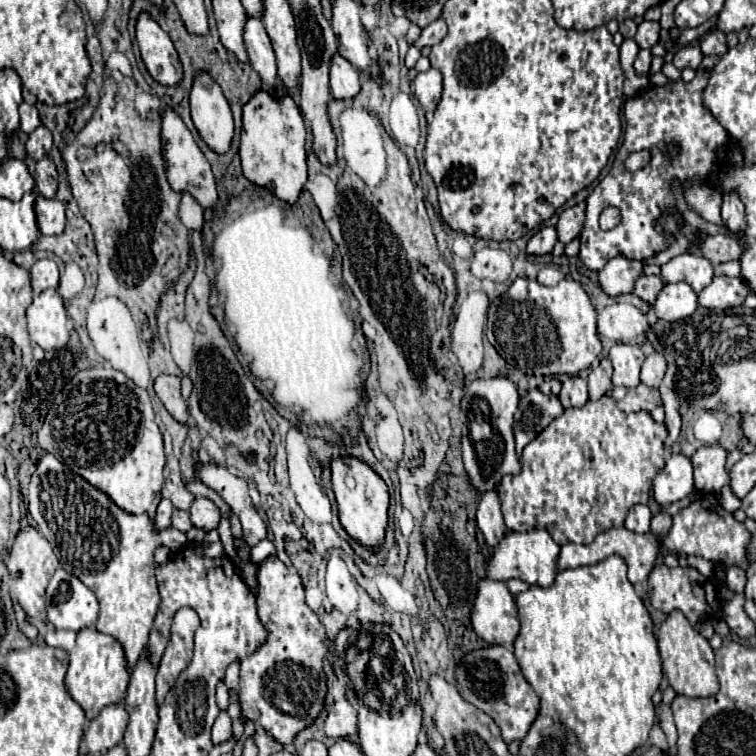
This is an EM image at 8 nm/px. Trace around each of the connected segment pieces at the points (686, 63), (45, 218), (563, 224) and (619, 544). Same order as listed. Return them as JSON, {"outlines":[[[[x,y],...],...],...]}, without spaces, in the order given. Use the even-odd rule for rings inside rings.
{"outlines":[[[[686,45],[686,47],[682,47],[682,49],[678,49],[678,51],[674,53],[674,65],[676,65],[678,69],[686,69],[686,67],[698,69],[702,57],[704,57],[704,55],[702,55],[702,51],[700,51],[698,45]]],[[[38,195],[36,199],[36,219],[42,235],[60,235],[66,227],[64,205],[58,199],[46,199]]],[[[584,203],[564,209],[558,217],[558,223],[556,223],[558,241],[562,241],[564,245],[570,243],[574,237],[580,235],[582,225],[584,225]]],[[[614,527],[614,529],[606,529],[606,531],[598,533],[598,537],[590,545],[574,545],[574,543],[562,545],[560,555],[558,555],[558,571],[570,569],[570,567],[594,565],[594,563],[600,563],[604,557],[610,557],[610,555],[620,555],[626,561],[628,579],[630,579],[632,585],[644,585],[648,581],[648,575],[650,575],[658,555],[660,555],[660,547],[652,539],[650,533],[638,535],[638,533],[632,533],[632,531],[624,529],[624,527]]]]}

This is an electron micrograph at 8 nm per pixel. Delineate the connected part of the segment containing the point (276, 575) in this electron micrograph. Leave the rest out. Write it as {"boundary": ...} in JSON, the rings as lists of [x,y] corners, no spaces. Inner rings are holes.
{"boundary":[[[276,555],[266,557],[258,565],[258,583],[258,617],[270,635],[262,647],[240,661],[242,719],[254,719],[268,735],[286,745],[318,717],[324,705],[326,675],[322,661],[326,635],[318,615],[304,603],[300,575],[288,569]]]}

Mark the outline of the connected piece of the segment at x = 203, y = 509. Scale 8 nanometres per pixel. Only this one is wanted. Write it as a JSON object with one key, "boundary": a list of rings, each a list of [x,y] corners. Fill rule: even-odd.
{"boundary":[[[194,499],[190,505],[190,517],[194,527],[202,529],[202,531],[210,531],[216,529],[220,523],[220,509],[210,501],[210,499]]]}

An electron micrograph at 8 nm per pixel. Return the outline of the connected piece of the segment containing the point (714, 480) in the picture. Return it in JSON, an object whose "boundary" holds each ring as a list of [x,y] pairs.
{"boundary":[[[720,445],[700,447],[690,459],[694,465],[694,487],[702,493],[720,493],[728,485],[726,449]]]}

